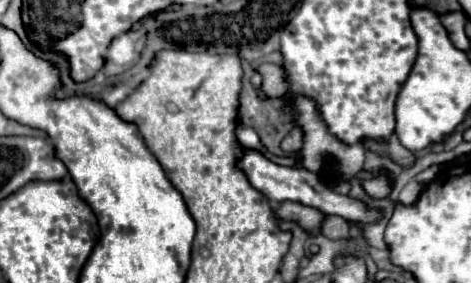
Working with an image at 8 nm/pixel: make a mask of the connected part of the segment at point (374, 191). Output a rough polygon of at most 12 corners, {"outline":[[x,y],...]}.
{"outline":[[385,171],[375,179],[363,181],[371,197],[387,197],[391,181]]}

